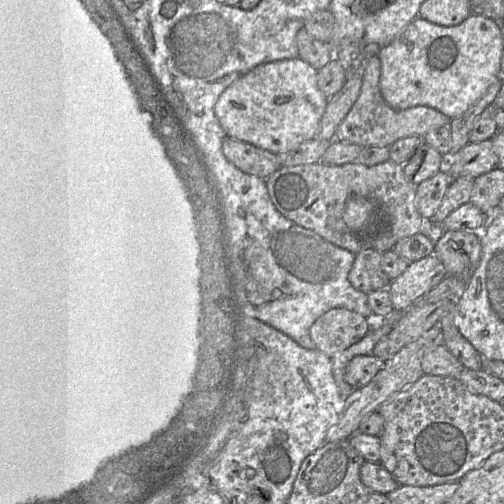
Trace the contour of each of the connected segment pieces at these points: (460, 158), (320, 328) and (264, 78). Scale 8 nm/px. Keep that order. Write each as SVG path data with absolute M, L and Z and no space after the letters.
M492 139L479 143L468 143L455 154L446 158L445 171L452 179L460 176L478 177L499 166L499 159L493 150Z
M333 308L319 317L310 329L316 349L332 357L371 330L369 319L347 308Z
M300 57L256 66L228 86L214 111L227 137L280 154L317 136L328 98L317 83L318 70Z

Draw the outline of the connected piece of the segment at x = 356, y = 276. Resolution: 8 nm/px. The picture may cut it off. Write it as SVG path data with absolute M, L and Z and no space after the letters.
M363 248L356 254L348 275L349 281L355 289L368 294L389 287L392 280L381 267L381 256L381 252L372 248Z

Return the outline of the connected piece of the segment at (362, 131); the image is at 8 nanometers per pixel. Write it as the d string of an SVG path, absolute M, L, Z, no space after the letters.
M378 54L368 56L364 64L360 95L337 127L335 140L362 147L390 147L401 138L410 136L423 138L430 130L450 124L449 117L432 107L414 106L405 110L396 110L390 107L381 94L380 75L381 63Z

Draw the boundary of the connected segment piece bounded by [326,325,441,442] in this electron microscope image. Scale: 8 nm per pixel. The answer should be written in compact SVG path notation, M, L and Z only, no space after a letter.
M440 325L433 326L419 339L402 347L389 360L385 361L381 371L367 385L352 390L346 397L343 413L339 420L329 428L326 435L326 442L350 438L354 433L359 431L359 425L365 417L377 411L391 396L415 383L422 377L424 375L421 365L422 356L427 347L437 343L441 343Z

